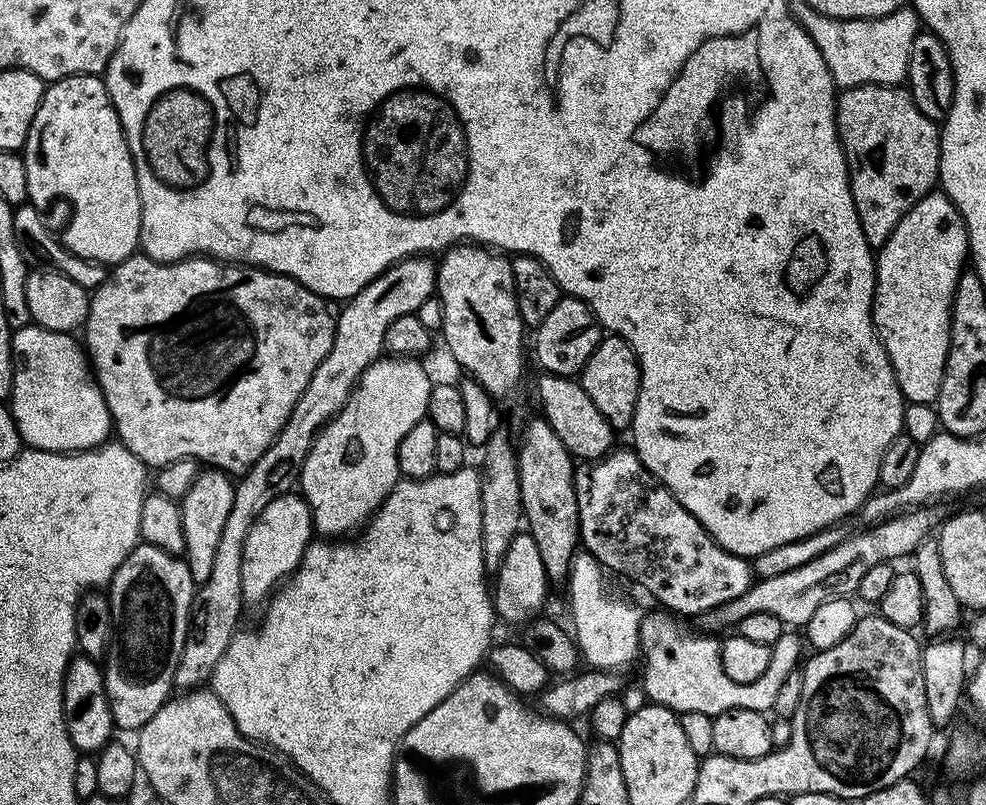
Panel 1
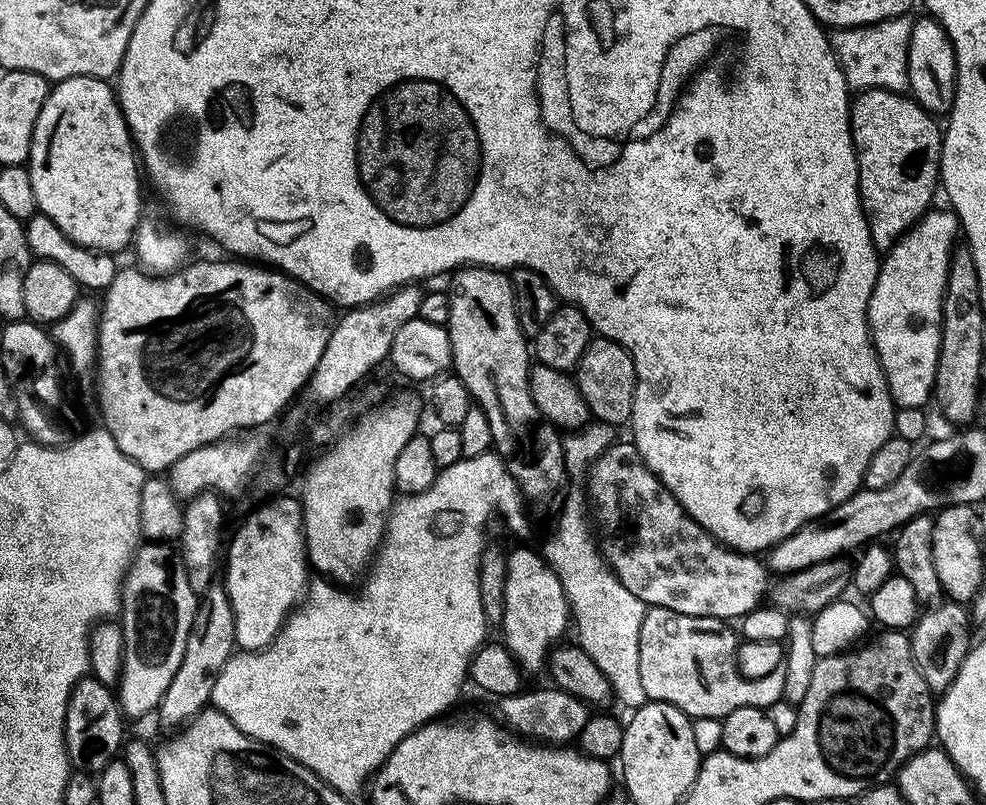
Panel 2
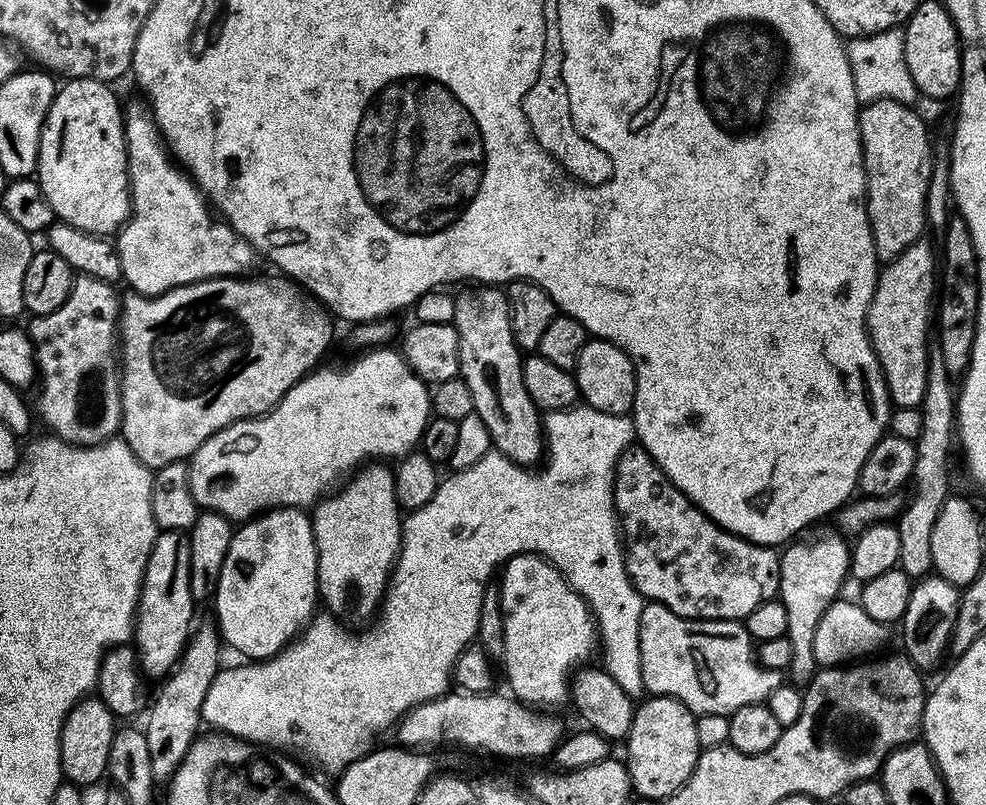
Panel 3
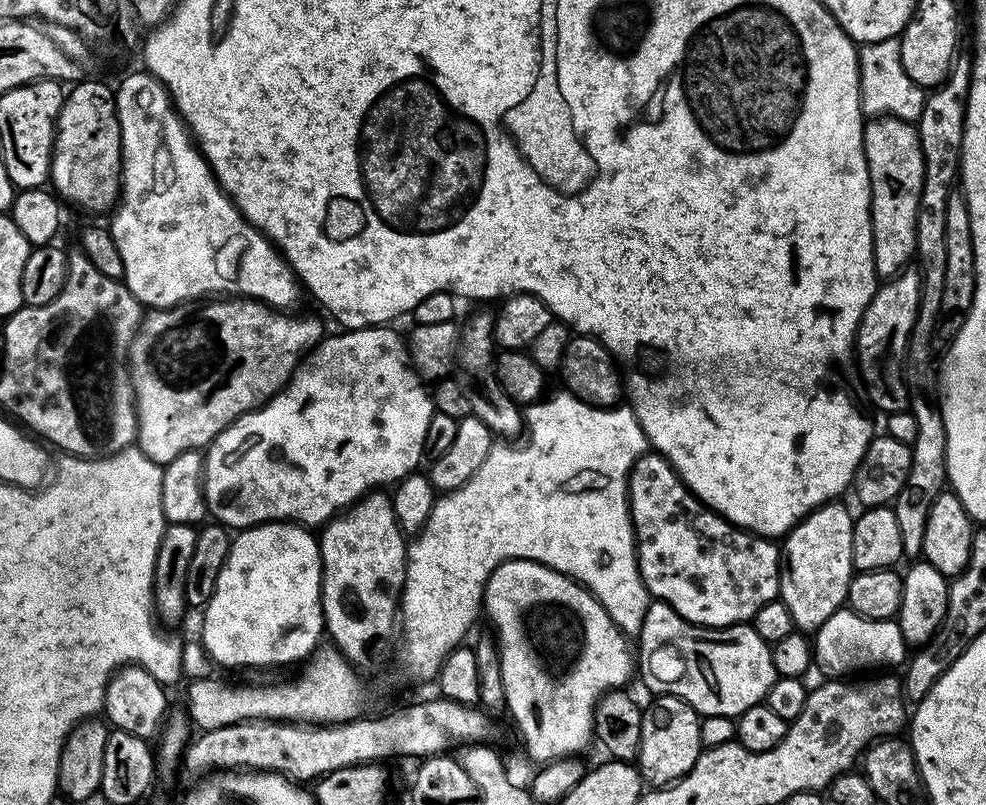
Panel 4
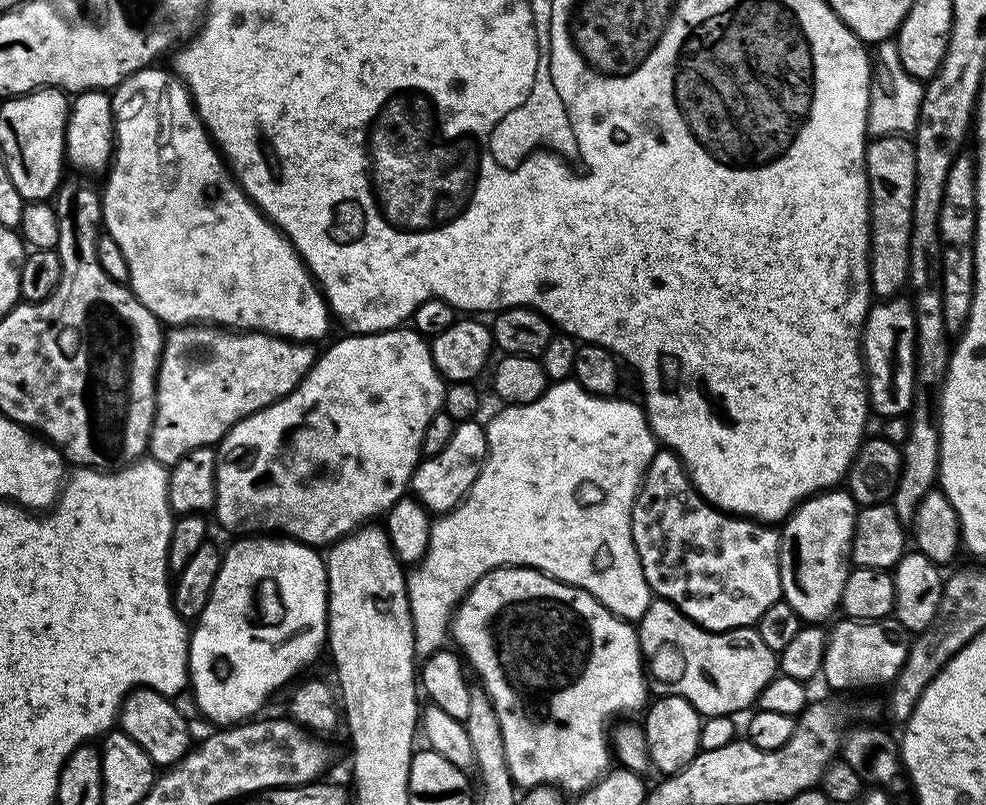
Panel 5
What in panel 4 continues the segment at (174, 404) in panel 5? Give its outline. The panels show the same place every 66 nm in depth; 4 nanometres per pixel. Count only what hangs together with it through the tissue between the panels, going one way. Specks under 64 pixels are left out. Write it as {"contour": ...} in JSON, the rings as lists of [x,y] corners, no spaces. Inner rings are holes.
{"contour":[[[212,298],[207,302],[197,303],[195,306],[177,304],[174,308],[162,308],[147,313],[142,328],[146,336],[148,332],[149,338],[152,339],[152,372],[146,373],[142,378],[139,377],[136,386],[136,444],[140,451],[146,454],[146,458],[150,458],[155,464],[163,466],[174,462],[174,458],[178,458],[178,454],[200,450],[211,444],[212,439],[223,428],[228,428],[242,414],[254,411],[260,405],[268,403],[276,393],[283,391],[285,385],[289,383],[301,367],[302,361],[300,360],[303,357],[305,359],[323,339],[324,328],[316,317],[302,316],[296,318],[288,316],[292,314],[274,310],[272,313],[274,320],[256,320],[256,305],[258,303],[260,301],[247,298]]]}

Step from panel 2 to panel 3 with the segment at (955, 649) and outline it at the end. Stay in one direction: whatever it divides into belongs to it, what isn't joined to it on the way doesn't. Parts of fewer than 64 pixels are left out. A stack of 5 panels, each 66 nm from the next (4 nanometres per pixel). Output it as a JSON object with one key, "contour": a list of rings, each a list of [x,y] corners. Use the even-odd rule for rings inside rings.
{"contour":[[[935,574],[919,577],[913,583],[910,602],[906,602],[906,614],[899,621],[898,629],[904,635],[904,648],[909,660],[921,670],[932,668],[950,648],[954,622],[960,605],[961,589]]]}

